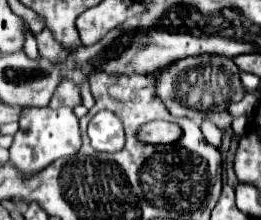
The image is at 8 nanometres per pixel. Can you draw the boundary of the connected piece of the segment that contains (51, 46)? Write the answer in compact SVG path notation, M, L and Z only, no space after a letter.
M44 29L42 33L38 33L36 39L38 39L38 51L40 51L40 55L44 55L46 59L50 59L52 63L62 61L62 59L68 57L68 49L64 49L64 45L60 45L48 29Z

